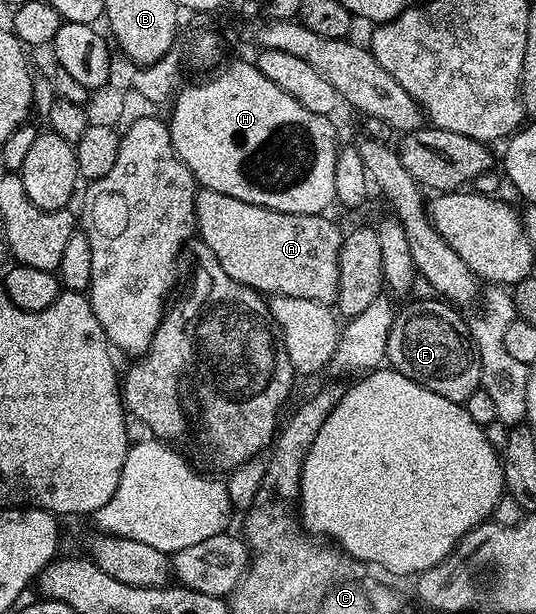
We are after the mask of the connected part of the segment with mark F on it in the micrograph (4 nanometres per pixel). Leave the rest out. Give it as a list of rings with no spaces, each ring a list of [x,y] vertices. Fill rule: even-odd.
[[[439,297],[411,303],[391,321],[386,362],[390,370],[399,371],[414,383],[460,405],[480,390],[482,369],[479,355],[473,349],[469,323],[458,315],[452,304]]]

